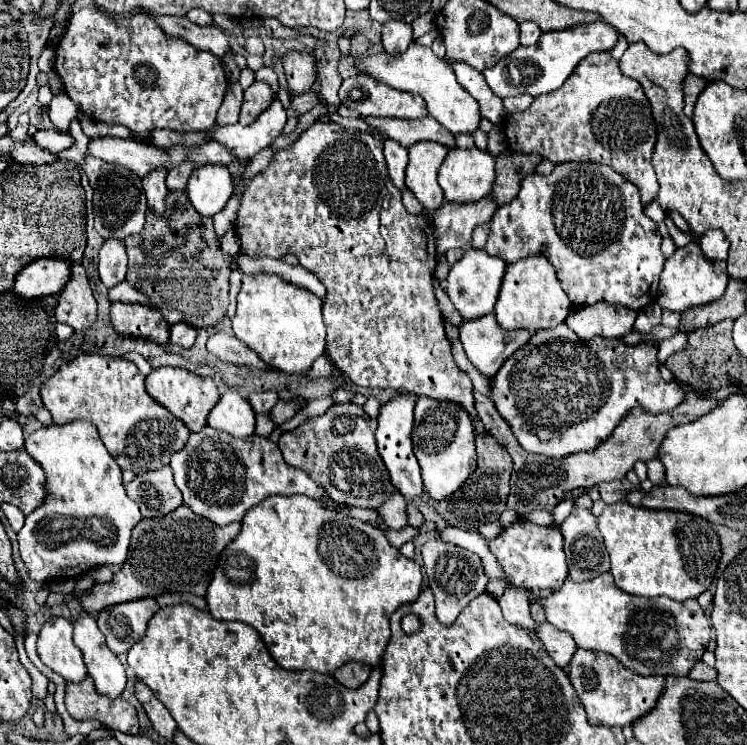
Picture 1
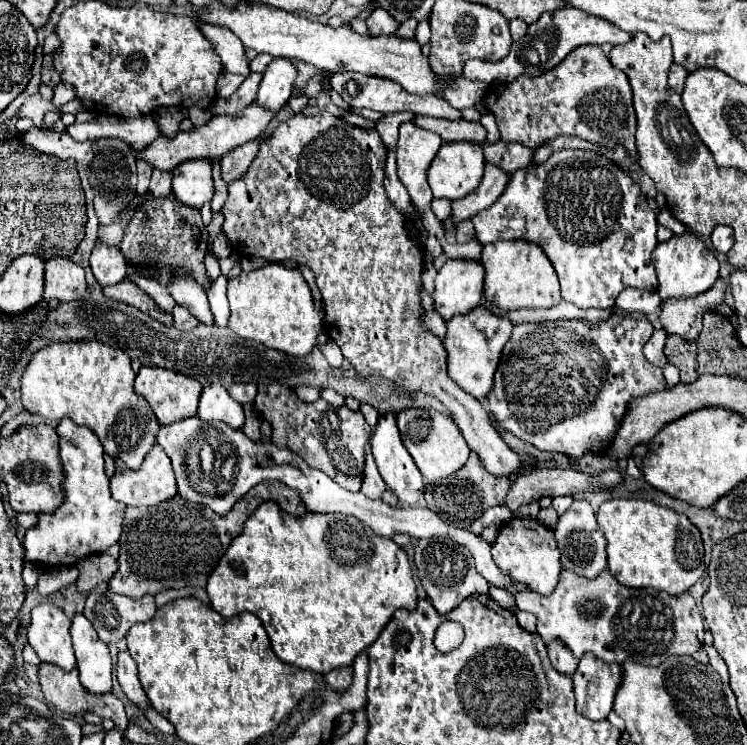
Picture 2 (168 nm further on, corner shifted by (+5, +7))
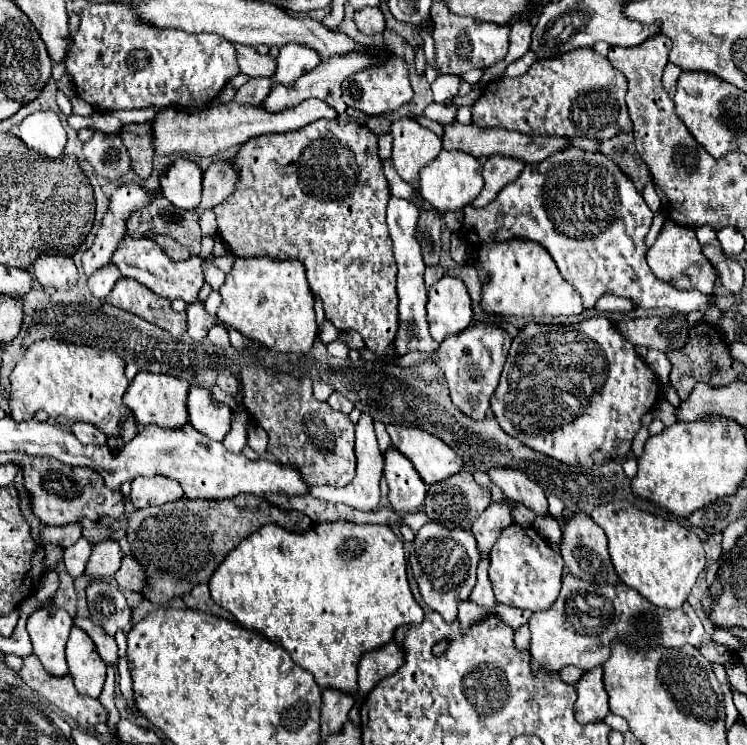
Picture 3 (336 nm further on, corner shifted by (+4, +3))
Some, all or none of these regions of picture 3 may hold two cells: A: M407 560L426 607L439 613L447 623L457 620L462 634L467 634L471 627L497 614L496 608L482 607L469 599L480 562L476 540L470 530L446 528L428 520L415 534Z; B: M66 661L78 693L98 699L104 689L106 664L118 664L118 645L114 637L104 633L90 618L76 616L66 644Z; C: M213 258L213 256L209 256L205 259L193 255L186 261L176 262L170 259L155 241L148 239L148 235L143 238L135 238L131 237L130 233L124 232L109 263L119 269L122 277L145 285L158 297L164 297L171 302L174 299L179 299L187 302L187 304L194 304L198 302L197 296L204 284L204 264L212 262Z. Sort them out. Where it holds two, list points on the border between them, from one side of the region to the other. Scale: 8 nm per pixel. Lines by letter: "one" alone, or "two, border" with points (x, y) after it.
A: two, border (468, 598), (462, 600), (457, 605), (456, 619)
B: two, border (73, 626), (78, 626), (91, 639), (96, 652), (105, 664)
C: one

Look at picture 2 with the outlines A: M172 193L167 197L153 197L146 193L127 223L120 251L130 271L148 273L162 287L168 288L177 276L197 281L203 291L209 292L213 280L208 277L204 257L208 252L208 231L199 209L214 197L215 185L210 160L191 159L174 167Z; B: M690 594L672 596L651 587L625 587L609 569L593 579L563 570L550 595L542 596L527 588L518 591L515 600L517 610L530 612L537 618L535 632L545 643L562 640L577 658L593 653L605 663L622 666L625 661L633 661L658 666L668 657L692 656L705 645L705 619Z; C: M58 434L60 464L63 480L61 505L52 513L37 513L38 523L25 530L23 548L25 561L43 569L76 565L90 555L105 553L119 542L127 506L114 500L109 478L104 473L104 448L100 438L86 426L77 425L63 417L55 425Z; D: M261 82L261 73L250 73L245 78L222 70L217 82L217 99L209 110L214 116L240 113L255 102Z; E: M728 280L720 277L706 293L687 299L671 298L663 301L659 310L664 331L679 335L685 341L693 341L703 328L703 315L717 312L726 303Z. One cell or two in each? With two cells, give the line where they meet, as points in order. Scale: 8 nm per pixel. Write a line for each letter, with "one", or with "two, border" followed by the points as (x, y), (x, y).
A: two, border (171, 193), (184, 204), (194, 206), (198, 210)
B: one
C: one
D: two, border (244, 77), (229, 96), (217, 98)
E: one

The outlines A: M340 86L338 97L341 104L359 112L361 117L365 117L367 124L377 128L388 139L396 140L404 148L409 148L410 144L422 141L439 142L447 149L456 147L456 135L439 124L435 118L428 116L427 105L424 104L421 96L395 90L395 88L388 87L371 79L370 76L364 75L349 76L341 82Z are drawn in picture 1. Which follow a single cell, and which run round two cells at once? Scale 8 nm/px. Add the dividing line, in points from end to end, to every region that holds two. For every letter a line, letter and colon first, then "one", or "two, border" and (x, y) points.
A: two, border (427, 116), (424, 115), (418, 118), (365, 117)

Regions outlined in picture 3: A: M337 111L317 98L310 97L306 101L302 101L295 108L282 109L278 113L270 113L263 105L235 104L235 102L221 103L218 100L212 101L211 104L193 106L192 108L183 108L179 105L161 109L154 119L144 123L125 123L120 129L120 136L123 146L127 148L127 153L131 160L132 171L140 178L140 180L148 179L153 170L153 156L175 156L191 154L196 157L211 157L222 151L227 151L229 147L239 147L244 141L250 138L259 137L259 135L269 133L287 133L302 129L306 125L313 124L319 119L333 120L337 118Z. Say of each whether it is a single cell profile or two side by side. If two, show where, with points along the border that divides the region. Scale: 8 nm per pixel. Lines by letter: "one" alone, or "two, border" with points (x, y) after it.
A: two, border (150, 122), (150, 137), (155, 154)

